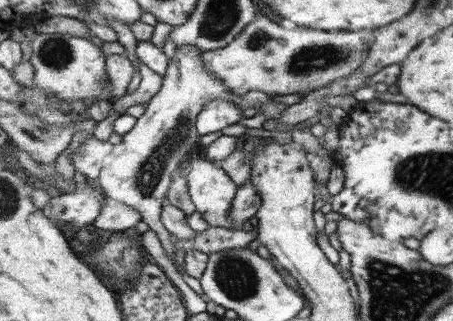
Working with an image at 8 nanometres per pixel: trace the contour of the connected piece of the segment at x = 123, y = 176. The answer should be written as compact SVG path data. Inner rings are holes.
M195 45L177 47L168 63L167 74L163 76L162 91L149 101L135 127L123 136L123 142L115 146L107 156L99 177L100 187L107 197L141 210L144 221L157 233L173 264L177 246L171 240L173 234L163 224L163 199L168 197L175 170L187 159L189 151L195 148L200 139L197 134L197 115L205 109L205 104L215 98L233 100L243 109L255 107L259 109L259 113L275 119L279 119L285 108L291 106L273 100L271 95L263 91L252 91L247 95L231 93L221 79L215 78L208 71L200 53L203 51Z

